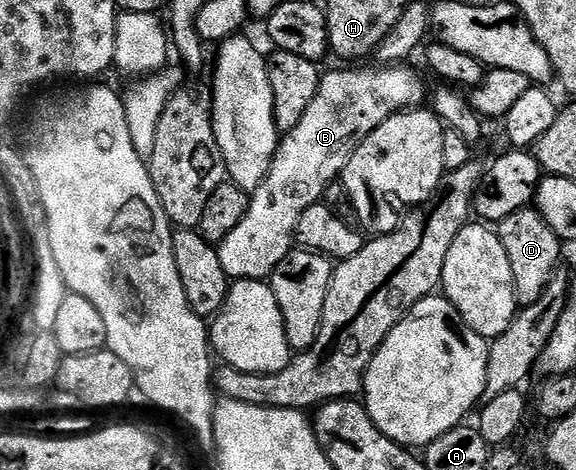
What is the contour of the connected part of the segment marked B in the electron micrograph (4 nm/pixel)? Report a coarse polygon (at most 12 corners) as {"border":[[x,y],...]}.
{"border":[[411,66],[322,73],[217,245],[266,281],[381,122],[425,100]]}

